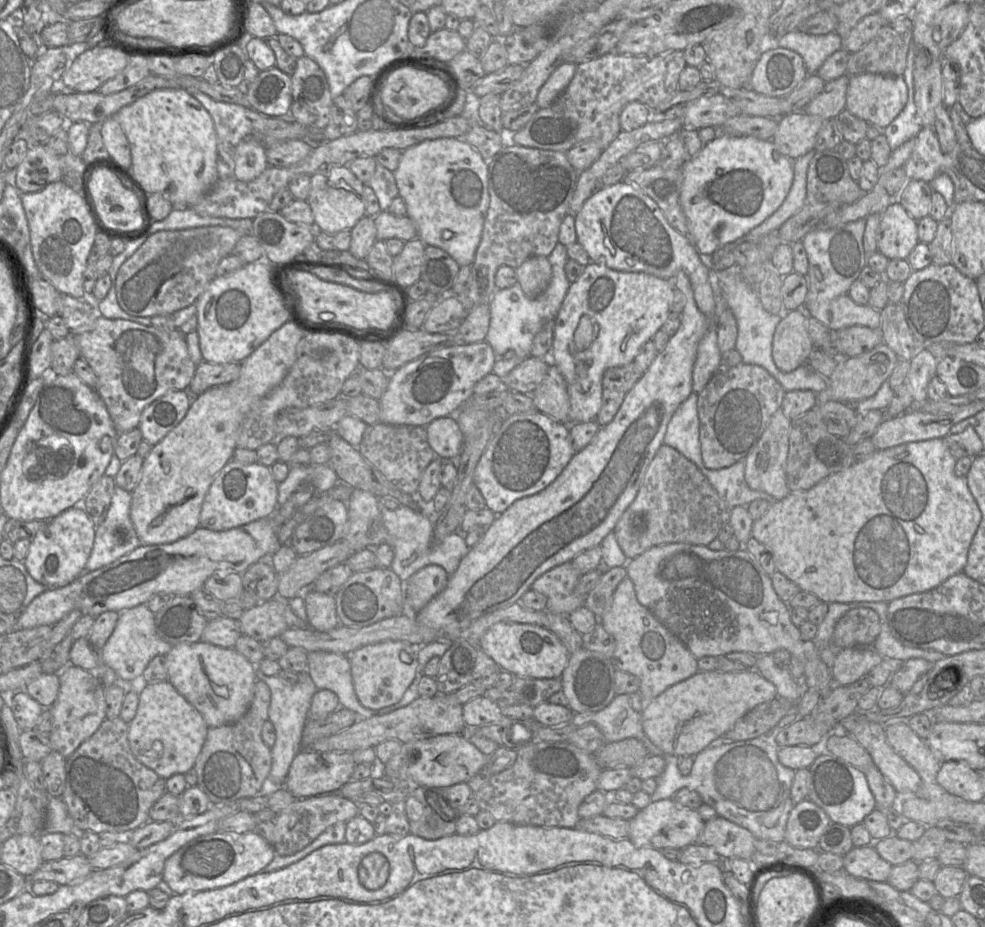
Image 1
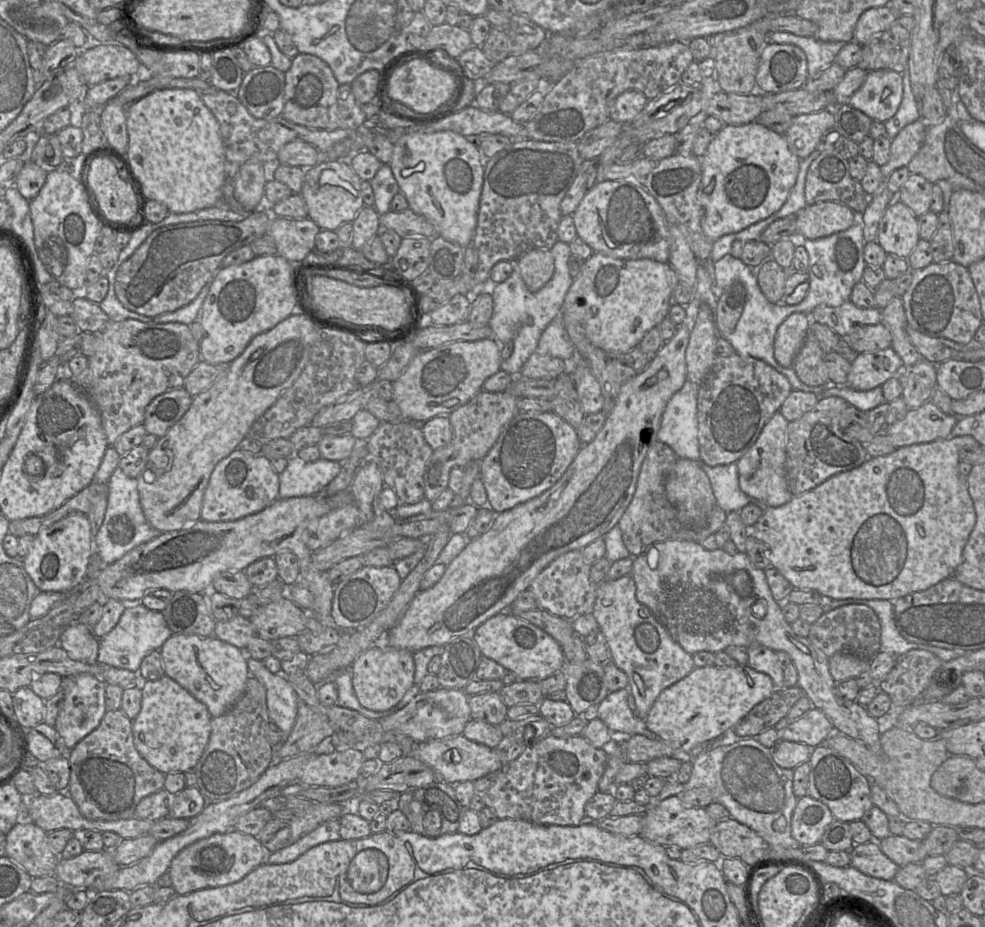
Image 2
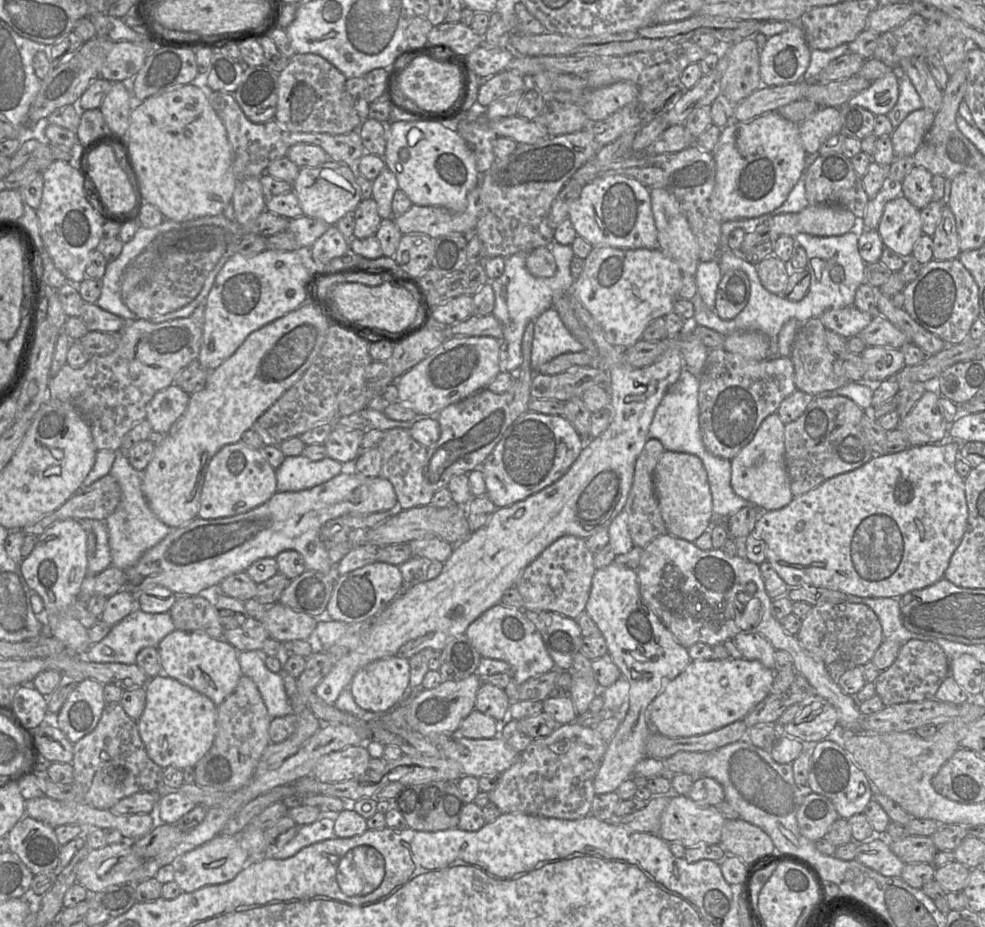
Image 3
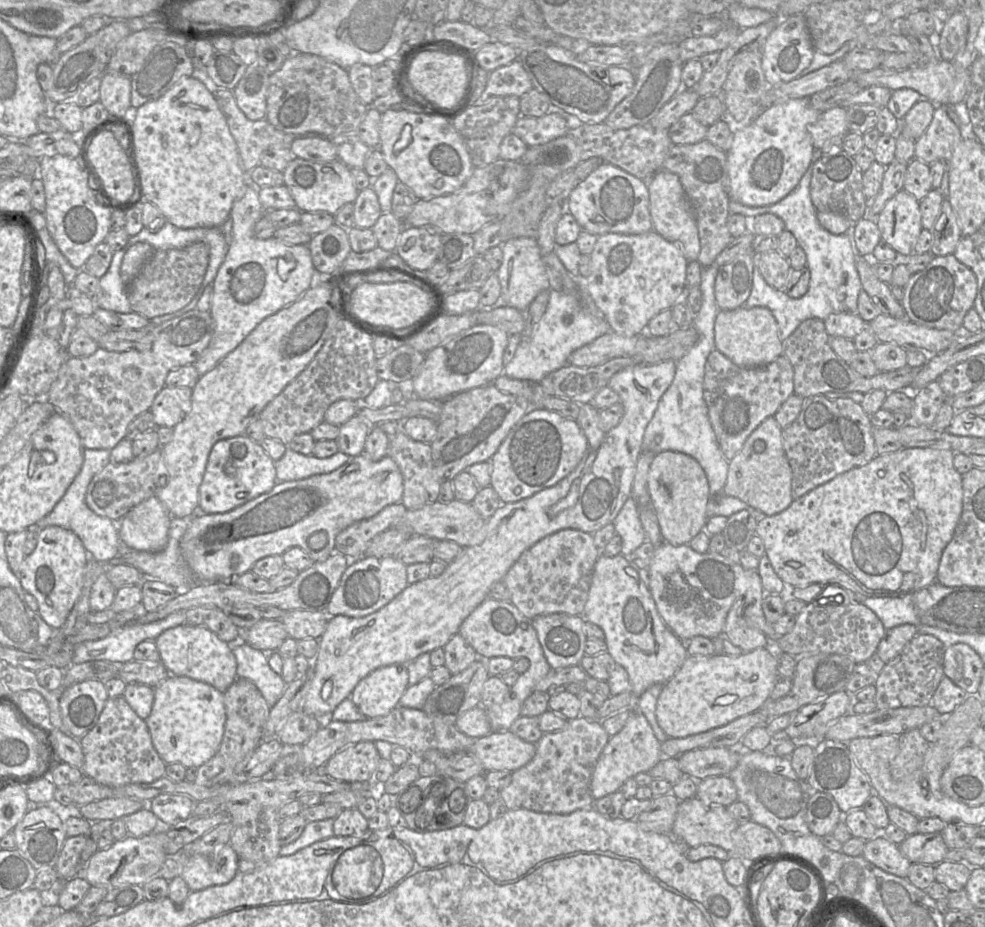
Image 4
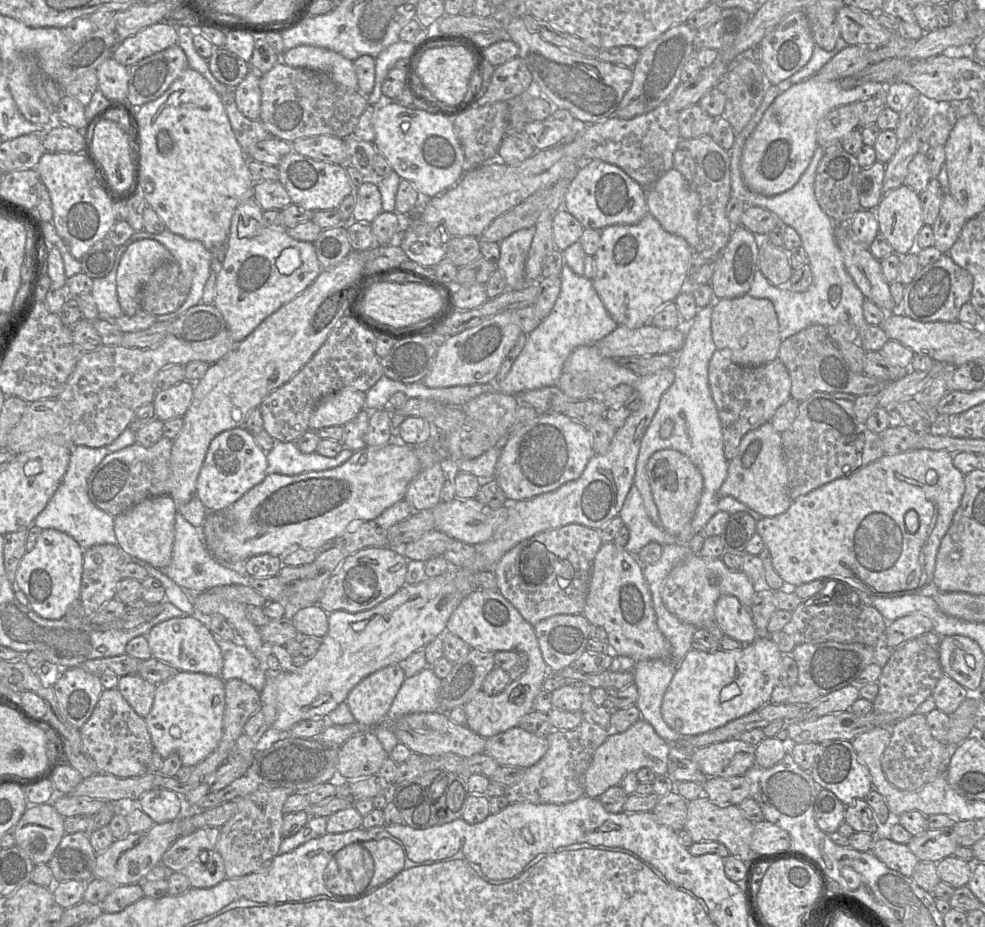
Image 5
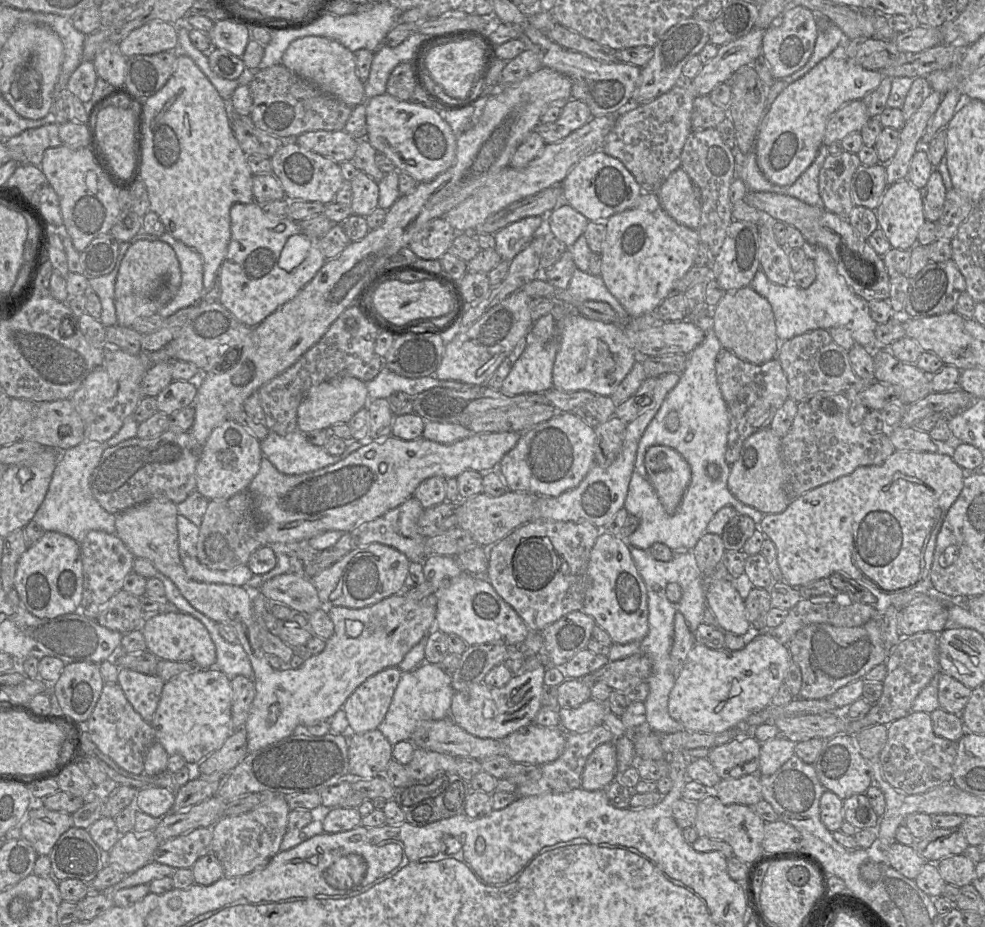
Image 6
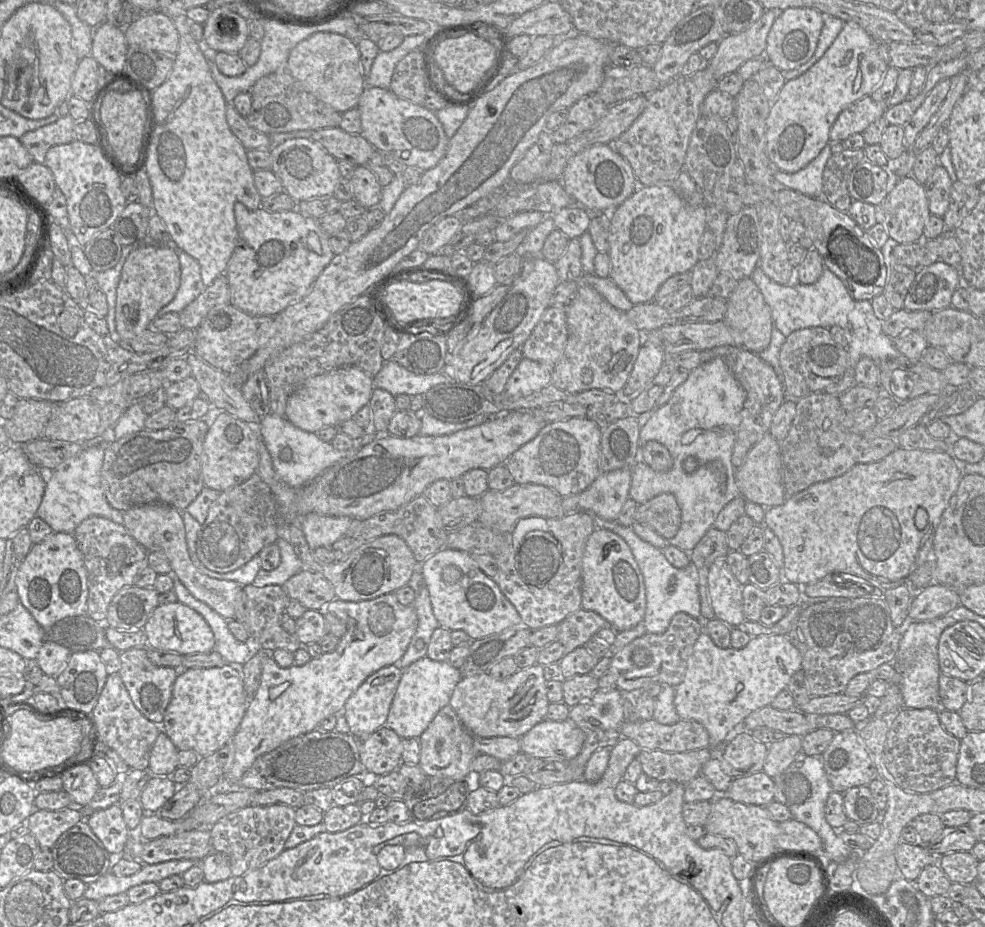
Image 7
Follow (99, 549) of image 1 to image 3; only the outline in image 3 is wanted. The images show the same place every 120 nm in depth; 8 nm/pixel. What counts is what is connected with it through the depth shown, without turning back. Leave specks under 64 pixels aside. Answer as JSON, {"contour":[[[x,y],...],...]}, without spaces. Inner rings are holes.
{"contour":[[[115,451],[111,474],[121,488],[121,501],[115,511],[106,518],[105,524],[109,533],[109,546],[112,565],[126,570],[133,566],[150,548],[167,536],[172,528],[164,524],[151,510],[142,491],[142,473],[135,470],[129,463],[127,452]]]}

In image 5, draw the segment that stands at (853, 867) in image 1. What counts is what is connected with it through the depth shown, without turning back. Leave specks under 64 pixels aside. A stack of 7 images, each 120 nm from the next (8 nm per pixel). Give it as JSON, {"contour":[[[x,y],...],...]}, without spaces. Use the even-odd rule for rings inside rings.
{"contour":[[[876,838],[871,852],[888,868],[906,877],[912,877],[919,863],[907,845],[898,844],[890,838]]]}

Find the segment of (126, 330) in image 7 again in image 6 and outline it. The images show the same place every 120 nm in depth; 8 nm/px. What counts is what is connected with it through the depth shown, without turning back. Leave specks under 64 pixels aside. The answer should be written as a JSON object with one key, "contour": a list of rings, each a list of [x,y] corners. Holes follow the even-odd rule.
{"contour":[[[140,240],[127,250],[115,284],[117,324],[131,327],[137,319],[159,314],[176,296],[181,286],[180,264],[173,248],[161,241]]]}

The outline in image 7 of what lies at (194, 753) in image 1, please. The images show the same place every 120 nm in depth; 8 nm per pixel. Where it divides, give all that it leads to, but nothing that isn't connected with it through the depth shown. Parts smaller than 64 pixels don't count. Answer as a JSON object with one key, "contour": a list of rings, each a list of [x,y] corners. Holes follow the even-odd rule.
{"contour":[[[229,664],[212,668],[192,668],[180,671],[172,689],[172,697],[161,724],[178,750],[194,750],[204,757],[231,741],[249,705],[243,674]]]}

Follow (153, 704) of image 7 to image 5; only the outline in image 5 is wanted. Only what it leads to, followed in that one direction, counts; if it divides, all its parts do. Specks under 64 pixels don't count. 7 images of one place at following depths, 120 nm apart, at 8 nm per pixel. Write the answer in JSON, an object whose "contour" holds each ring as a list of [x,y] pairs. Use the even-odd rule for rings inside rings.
{"contour":[[[128,674],[119,678],[117,688],[134,711],[144,719],[152,709],[156,686],[138,674]]]}

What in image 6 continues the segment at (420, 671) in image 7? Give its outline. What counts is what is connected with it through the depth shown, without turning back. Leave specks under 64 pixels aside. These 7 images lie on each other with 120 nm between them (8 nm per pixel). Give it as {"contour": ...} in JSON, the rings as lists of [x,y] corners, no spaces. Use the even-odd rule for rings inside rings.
{"contour":[[[423,662],[411,671],[403,672],[394,692],[389,709],[378,730],[395,745],[409,740],[414,729],[423,721],[449,718],[453,694],[451,675],[445,673],[439,664]]]}

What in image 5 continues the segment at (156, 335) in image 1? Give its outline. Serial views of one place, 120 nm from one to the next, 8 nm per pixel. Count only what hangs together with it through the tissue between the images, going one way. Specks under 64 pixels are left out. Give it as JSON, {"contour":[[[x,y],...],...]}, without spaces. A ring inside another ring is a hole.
{"contour":[[[200,303],[189,308],[184,314],[180,317],[173,320],[168,327],[168,334],[165,337],[162,344],[156,349],[137,349],[137,348],[127,348],[121,345],[118,346],[101,346],[98,350],[83,353],[80,359],[78,360],[76,367],[69,377],[66,386],[62,393],[59,395],[58,399],[63,403],[65,408],[68,410],[72,422],[74,424],[74,446],[82,445],[90,448],[100,448],[106,447],[111,444],[115,439],[117,439],[120,434],[129,427],[129,423],[131,422],[135,412],[143,405],[152,403],[156,394],[156,391],[153,387],[153,381],[157,373],[164,367],[169,365],[181,365],[185,366],[193,361],[201,361],[206,362],[208,364],[213,364],[225,356],[229,351],[233,350],[236,345],[235,341],[231,336],[231,332],[222,316],[220,311],[215,307],[214,304],[204,304]]]}

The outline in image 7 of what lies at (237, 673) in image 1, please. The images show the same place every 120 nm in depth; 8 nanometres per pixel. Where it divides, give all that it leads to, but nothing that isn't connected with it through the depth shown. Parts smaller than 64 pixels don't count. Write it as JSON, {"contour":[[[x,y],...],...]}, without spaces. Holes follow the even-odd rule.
{"contour":[[[180,602],[158,605],[143,630],[147,635],[148,648],[174,651],[183,656],[215,650],[214,634],[209,624],[198,612]]]}

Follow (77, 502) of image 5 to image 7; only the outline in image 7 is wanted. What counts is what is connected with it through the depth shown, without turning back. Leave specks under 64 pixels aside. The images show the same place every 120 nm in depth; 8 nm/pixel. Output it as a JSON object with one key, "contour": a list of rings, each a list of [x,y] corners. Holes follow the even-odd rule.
{"contour":[[[91,445],[48,472],[44,495],[36,516],[44,520],[53,532],[73,534],[82,521],[93,516],[103,517],[123,525],[123,512],[111,507],[103,491],[102,466],[105,447]]]}

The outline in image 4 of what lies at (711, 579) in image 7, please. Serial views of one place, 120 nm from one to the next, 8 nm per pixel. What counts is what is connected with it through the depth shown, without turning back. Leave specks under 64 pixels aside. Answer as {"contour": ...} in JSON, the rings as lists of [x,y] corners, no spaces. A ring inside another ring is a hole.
{"contour":[[[737,599],[730,608],[723,633],[725,637],[743,652],[770,647],[767,636],[760,630],[750,627],[742,616],[743,600]]]}

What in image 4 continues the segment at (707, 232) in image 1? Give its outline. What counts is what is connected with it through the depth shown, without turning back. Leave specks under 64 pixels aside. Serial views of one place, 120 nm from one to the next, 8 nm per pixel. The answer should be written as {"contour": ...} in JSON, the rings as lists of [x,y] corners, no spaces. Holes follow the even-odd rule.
{"contour":[[[810,97],[787,99],[772,104],[750,124],[737,129],[727,151],[730,200],[750,207],[765,206],[780,201],[794,190],[808,169],[815,149],[808,126],[815,123],[821,113],[813,108]]]}

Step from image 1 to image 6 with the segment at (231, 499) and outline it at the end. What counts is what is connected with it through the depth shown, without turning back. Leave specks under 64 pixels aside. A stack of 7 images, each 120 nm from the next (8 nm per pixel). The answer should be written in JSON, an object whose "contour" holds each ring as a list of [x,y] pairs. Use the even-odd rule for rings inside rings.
{"contour":[[[226,420],[216,427],[201,448],[196,467],[196,491],[207,500],[225,500],[248,490],[260,469],[263,453],[258,440],[250,431],[234,420]]]}

